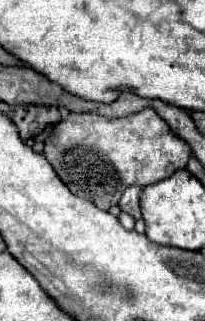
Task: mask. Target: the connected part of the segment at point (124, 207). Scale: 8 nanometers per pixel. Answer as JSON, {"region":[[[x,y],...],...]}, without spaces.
{"region":[[[133,185],[133,187],[129,187],[129,189],[125,189],[125,191],[123,191],[121,201],[119,201],[121,211],[125,211],[125,213],[129,213],[129,215],[133,215],[135,219],[139,219],[139,217],[141,217],[141,203],[139,203],[141,191],[143,191],[143,187],[141,187],[141,185]]]}

